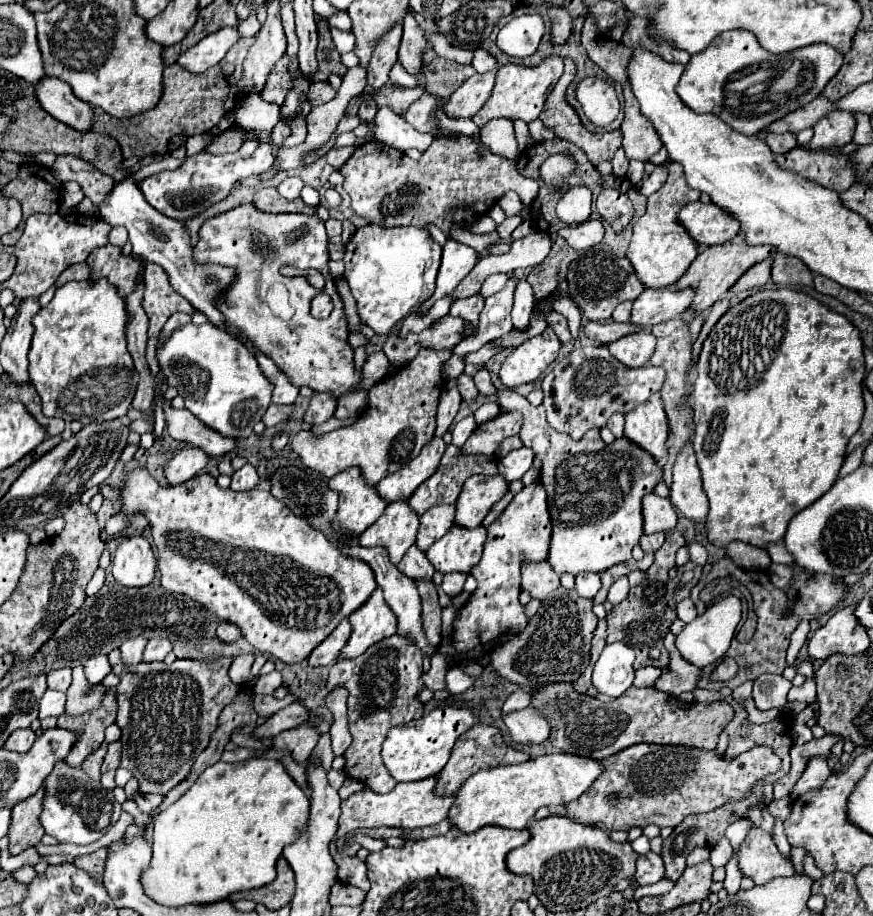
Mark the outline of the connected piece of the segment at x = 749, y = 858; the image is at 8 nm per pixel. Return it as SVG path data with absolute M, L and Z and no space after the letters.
M751 827L739 849L741 873L751 877L755 885L763 885L773 877L783 877L793 871L793 863L785 859L771 835L759 827Z

